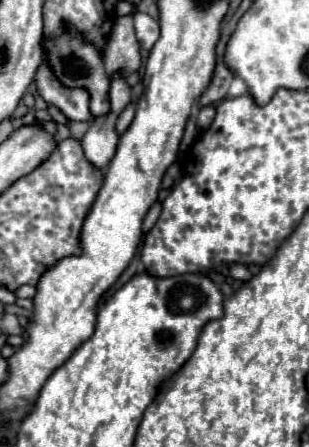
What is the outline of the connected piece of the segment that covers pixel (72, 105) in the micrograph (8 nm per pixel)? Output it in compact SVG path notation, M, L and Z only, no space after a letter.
M46 57L42 59L42 63L36 71L34 83L36 83L40 97L48 105L58 107L68 119L92 121L92 115L88 111L88 91L86 89L68 89L66 85L60 85L60 81L52 73L52 67L48 65Z

